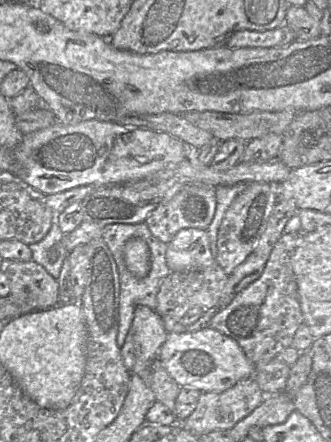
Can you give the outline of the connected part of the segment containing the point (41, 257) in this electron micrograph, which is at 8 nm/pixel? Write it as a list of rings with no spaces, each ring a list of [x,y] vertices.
[[[54,216],[48,233],[39,242],[28,245],[32,252],[32,261],[41,265],[53,278],[60,275],[64,259],[69,252],[61,245],[64,233],[58,226],[58,216]]]

